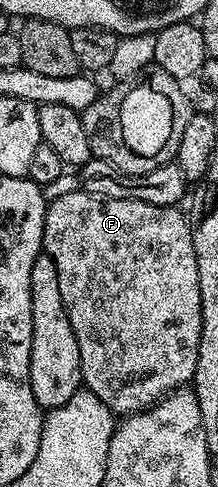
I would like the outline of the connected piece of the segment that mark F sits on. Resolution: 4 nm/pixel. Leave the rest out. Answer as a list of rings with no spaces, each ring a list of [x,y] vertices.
[[[77,189],[68,192],[68,196],[60,196],[52,200],[46,207],[46,219],[44,220],[44,236],[42,237],[42,248],[45,254],[56,264],[56,276],[60,276],[60,300],[64,300],[64,308],[68,312],[68,320],[72,320],[72,332],[76,332],[76,344],[80,344],[80,368],[82,369],[82,385],[87,390],[91,390],[109,410],[114,411],[118,416],[129,416],[136,414],[140,410],[146,410],[149,406],[157,404],[161,398],[167,394],[193,383],[194,373],[196,372],[196,360],[198,359],[198,349],[200,348],[200,279],[196,276],[196,248],[192,248],[191,223],[181,214],[178,206],[157,206],[148,204],[144,200],[132,200],[131,198],[101,198],[95,194],[90,194],[87,190]]]

